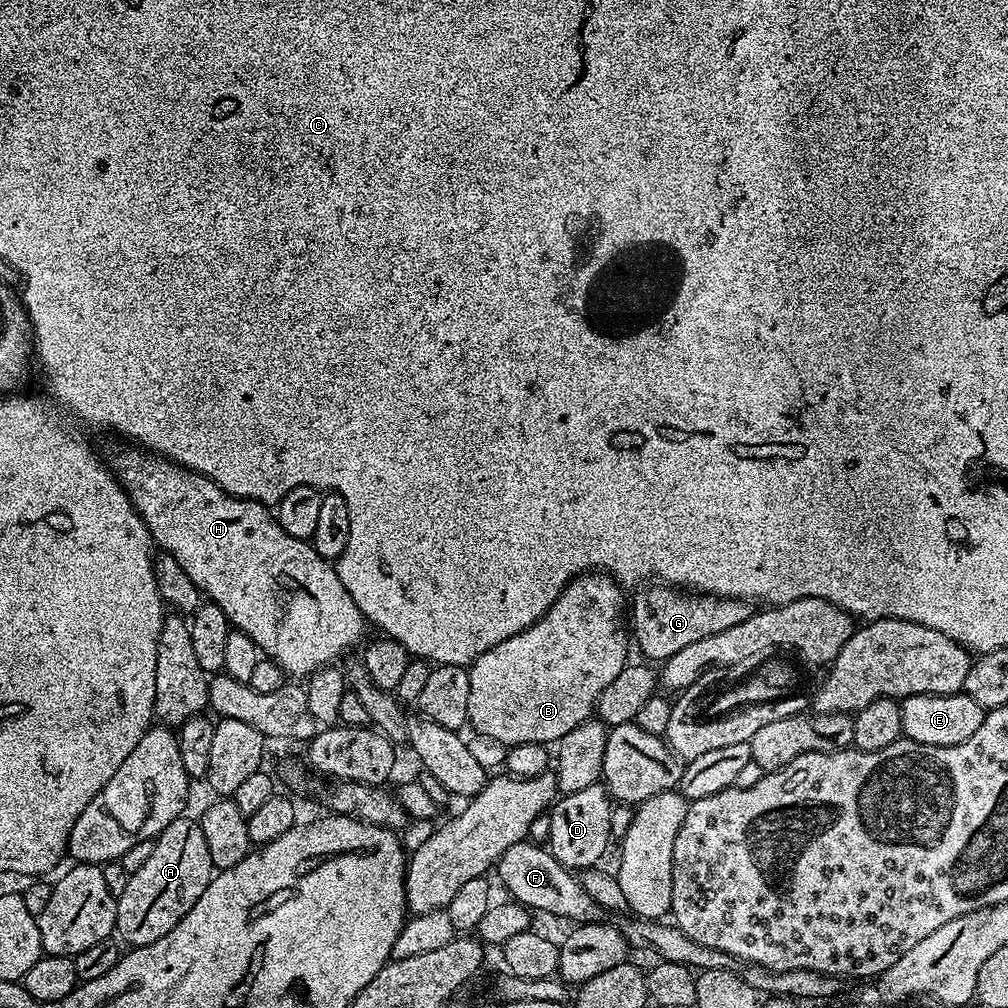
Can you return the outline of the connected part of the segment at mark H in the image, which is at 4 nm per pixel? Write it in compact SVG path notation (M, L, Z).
M128 447L132 448L117 454L114 475L119 480L120 485L124 487L124 491L128 493L128 497L132 499L132 504L136 507L136 513L144 519L144 524L148 527L148 533L152 535L155 547L160 552L171 554L177 560L178 566L182 566L182 570L186 570L190 582L194 582L194 586L198 586L200 593L207 597L211 603L220 607L222 614L226 614L229 625L235 631L249 636L260 647L261 653L267 659L273 660L284 673L292 678L300 678L296 676L307 678L322 668L335 665L337 663L336 659L347 648L352 648L360 639L362 639L361 641L365 639L364 628L366 629L366 621L363 614L358 610L358 606L354 606L354 598L350 598L346 586L342 586L339 571L329 561L323 560L312 548L309 541L290 538L290 534L286 534L286 530L282 530L279 520L270 511L269 505L259 504L257 500L244 500L241 496L229 496L227 492L222 491L213 480L206 478L201 472L192 472L190 469L174 463L173 460L165 460L162 456L149 454L139 447Z

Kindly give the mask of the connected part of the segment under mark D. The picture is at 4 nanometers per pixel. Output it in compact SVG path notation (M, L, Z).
M603 783L586 786L586 790L574 790L561 795L550 809L548 821L550 834L546 841L554 858L570 870L583 870L597 867L600 859L608 852L608 844L613 843L610 830L610 814L614 801L608 795Z

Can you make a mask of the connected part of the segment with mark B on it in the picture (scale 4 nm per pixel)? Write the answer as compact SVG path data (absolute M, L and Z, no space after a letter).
M603 570L584 572L581 576L576 576L556 595L556 601L550 606L550 610L546 610L546 614L542 618L538 618L538 622L534 622L526 630L514 634L514 638L506 638L506 642L498 642L498 646L486 650L478 659L472 661L468 668L468 677L470 678L468 724L470 728L473 728L476 732L481 732L488 740L497 740L498 743L504 744L503 746L514 744L543 744L548 746L553 742L560 741L566 734L570 734L570 730L574 730L574 726L578 726L583 720L589 719L593 715L596 699L600 697L602 690L606 690L606 686L610 686L610 682L614 682L614 678L618 678L618 674L622 674L624 665L629 663L630 660L630 656L628 656L630 628L626 623L626 596L624 600L623 591L625 592L625 589Z

